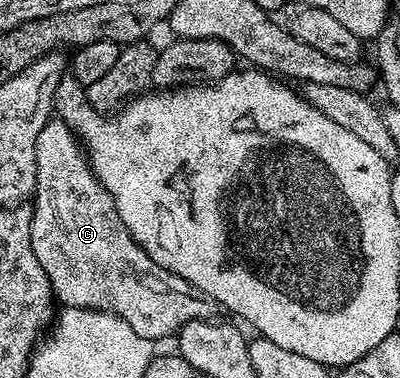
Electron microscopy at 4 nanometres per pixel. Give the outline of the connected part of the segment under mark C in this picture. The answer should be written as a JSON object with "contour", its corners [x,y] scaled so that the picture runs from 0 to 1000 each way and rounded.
{"contour":[[[120,317],[103,354],[93,354],[88,426],[83,672],[93,672],[93,693],[113,714],[113,735],[123,735],[128,772],[150,807],[283,831],[323,852],[353,894],[380,905],[435,892],[473,852],[540,833],[543,807],[523,778],[393,704],[313,608],[278,516],[238,468],[208,384],[160,317]]]}

